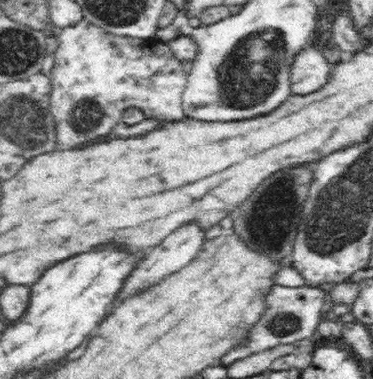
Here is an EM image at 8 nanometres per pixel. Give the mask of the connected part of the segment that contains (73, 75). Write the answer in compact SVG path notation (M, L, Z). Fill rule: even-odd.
M86 19L77 23L73 27L67 27L60 30L56 30L56 39L58 40L58 48L56 52L52 54L54 59L54 68L51 70L51 93L49 100L50 115L54 118L55 127L55 142L59 145L57 149L67 150L67 149L79 149L79 147L87 147L89 143L97 141L99 137L105 137L105 135L111 135L115 131L115 126L122 123L124 116L123 111L129 109L129 107L139 107L143 109L144 114L147 117L162 117L163 119L168 119L168 121L177 121L187 118L184 114L182 108L182 97L188 82L188 74L183 71L183 63L181 60L177 59L169 49L168 44L160 42L152 38L141 39L129 36L118 36L99 27L93 26Z

